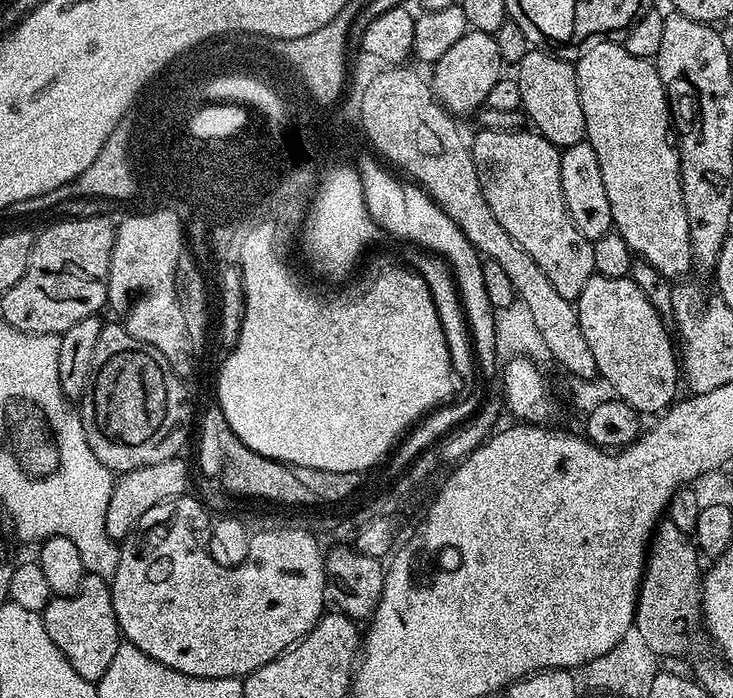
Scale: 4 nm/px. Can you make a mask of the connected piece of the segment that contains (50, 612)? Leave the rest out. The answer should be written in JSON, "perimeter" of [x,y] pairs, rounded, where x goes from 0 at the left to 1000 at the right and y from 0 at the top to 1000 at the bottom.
{"perimeter":[[[116,822],[101,852],[75,855],[60,871],[57,881],[63,908],[68,908],[74,926],[90,937],[90,948],[95,948],[112,971],[130,977],[145,966],[145,960],[150,960],[150,947],[156,937],[161,937],[166,913],[156,880],[153,845],[143,827]]]}

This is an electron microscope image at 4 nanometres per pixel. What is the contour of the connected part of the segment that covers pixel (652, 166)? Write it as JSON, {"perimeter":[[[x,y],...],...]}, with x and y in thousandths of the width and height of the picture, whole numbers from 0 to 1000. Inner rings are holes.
{"perimeter":[[[824,60],[802,66],[809,69],[798,67],[783,96],[797,165],[797,193],[799,205],[810,209],[810,221],[816,221],[816,238],[821,238],[821,261],[827,265],[827,284],[832,284],[835,325],[854,341],[854,352],[859,352],[864,368],[887,375],[898,393],[933,398],[947,384],[947,374],[941,318],[936,318],[936,289],[930,284],[928,219],[920,201],[917,206],[917,178],[911,173],[911,138],[906,133],[909,116],[898,106],[889,86],[859,77],[850,62],[819,62]]]}

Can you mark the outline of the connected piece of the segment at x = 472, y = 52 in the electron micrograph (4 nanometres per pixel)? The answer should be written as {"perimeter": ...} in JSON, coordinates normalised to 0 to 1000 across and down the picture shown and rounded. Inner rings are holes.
{"perimeter":[[[641,43],[603,83],[598,83],[592,93],[595,115],[592,113],[592,130],[596,143],[606,150],[606,155],[617,162],[618,168],[629,169],[640,160],[648,162],[662,153],[666,146],[668,128],[674,117],[685,112],[685,87],[679,74],[679,60],[675,50],[668,46],[651,46]]]}

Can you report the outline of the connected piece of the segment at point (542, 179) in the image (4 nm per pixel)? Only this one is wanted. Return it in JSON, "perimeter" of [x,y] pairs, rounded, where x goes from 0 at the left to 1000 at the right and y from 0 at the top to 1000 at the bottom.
{"perimeter":[[[655,186],[649,192],[641,201],[644,231],[652,244],[658,278],[663,289],[668,289],[668,301],[674,301],[674,312],[679,312],[690,335],[739,381],[739,393],[756,404],[756,415],[761,415],[767,427],[786,431],[813,383],[808,345],[789,335],[769,294],[765,213],[730,186]]]}

